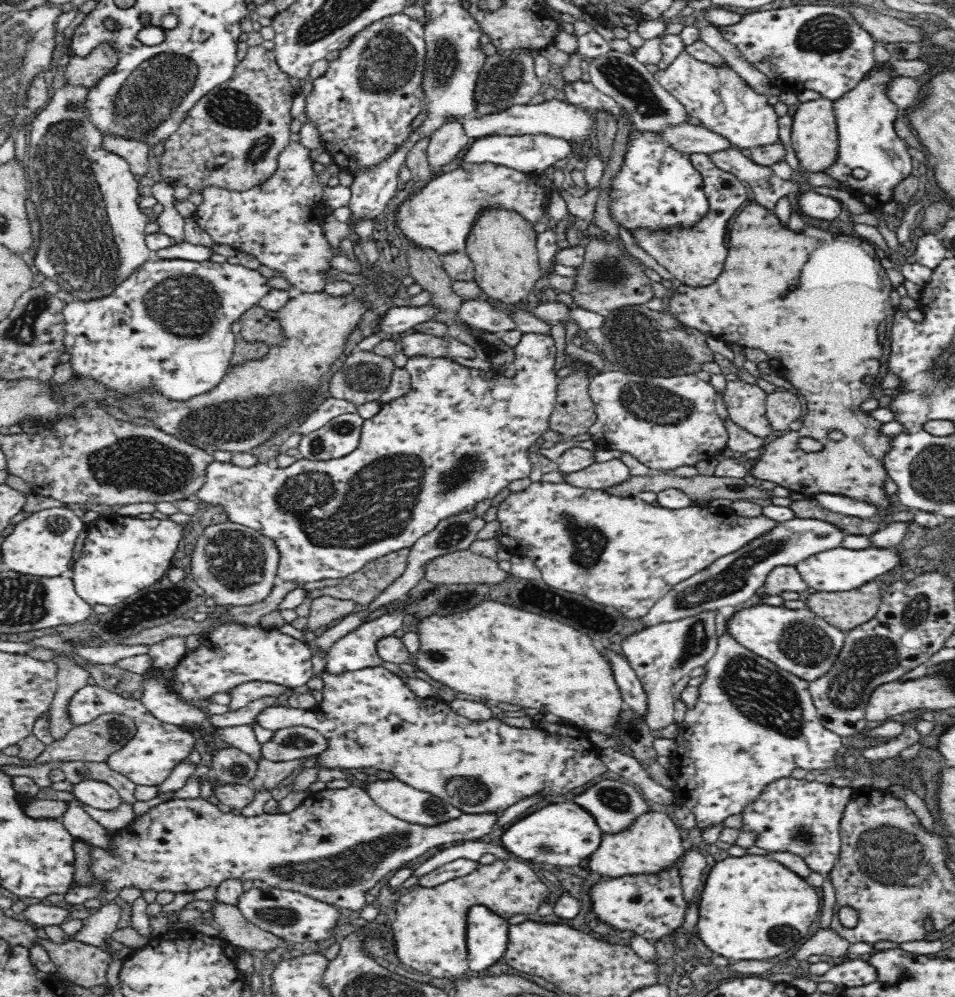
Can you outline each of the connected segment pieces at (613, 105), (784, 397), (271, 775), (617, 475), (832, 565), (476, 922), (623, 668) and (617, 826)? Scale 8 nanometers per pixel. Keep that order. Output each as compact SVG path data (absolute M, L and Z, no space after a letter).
M582 79L564 81L561 90L564 92L564 98L572 104L582 105L590 110L604 108L606 111L615 113L617 120L621 115L622 106L614 98L600 92L590 81Z
M791 391L770 393L765 400L765 415L772 430L787 430L802 414L799 396Z
M262 755L258 762L257 773L254 778L247 784L254 792L262 790L276 789L279 782L282 782L292 770L302 768L306 759L287 762L272 762Z
M618 458L608 462L598 462L588 468L563 473L564 483L580 489L604 490L618 486L630 477L628 467Z
M838 547L809 556L795 564L795 567L800 578L807 584L808 592L842 593L874 581L876 576L890 570L898 561L899 558L894 548L880 550L879 548L868 547L862 550L853 550Z
M486 905L470 906L466 913L466 922L470 973L487 969L504 956L509 923Z
M604 648L602 654L604 654L606 662L612 666L612 674L620 688L622 701L631 710L646 718L646 695L644 695L644 689L642 689L642 683L638 681L637 674L632 670L628 661L624 660L622 656L618 656L616 652Z
M610 778L590 784L584 791L574 794L570 801L587 810L602 833L619 833L620 830L626 830L626 826L630 826L636 816L650 812L650 808L654 807L640 795L635 786Z

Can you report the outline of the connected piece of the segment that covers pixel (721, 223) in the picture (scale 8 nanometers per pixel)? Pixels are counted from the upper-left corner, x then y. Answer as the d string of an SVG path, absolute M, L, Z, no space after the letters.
M687 153L692 166L700 173L703 182L703 191L708 200L708 212L700 222L692 226L672 226L664 230L651 230L644 226L638 226L636 230L629 230L634 244L656 260L656 264L665 268L674 275L673 281L689 286L709 287L722 273L726 257L729 254L729 246L726 246L726 234L728 234L728 221L740 210L740 206L747 202L747 191L744 183L740 182L736 175L728 171L720 170L711 163L706 154Z

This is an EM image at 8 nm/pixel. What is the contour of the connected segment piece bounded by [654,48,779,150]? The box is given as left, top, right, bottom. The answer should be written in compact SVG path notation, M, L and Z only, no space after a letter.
M684 48L665 71L658 70L654 76L664 87L664 90L669 92L684 106L687 114L698 118L701 126L706 130L719 134L722 138L728 140L733 148L739 150L752 149L760 146L770 146L778 142L778 117L774 113L773 107L766 103L767 94L758 95L752 91L748 85L745 85L744 80L740 79L730 67L726 70L698 61L688 54L688 51Z

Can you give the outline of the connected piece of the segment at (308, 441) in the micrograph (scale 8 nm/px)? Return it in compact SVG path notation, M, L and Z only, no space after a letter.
M356 412L341 414L326 426L303 434L297 447L301 458L328 460L346 456L358 446L364 421Z

